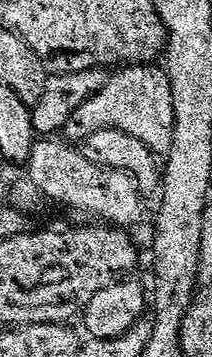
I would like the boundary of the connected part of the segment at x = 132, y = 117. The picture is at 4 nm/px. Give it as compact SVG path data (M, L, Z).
M150 64L124 66L120 72L109 75L106 86L90 98L90 102L82 102L74 118L66 122L62 136L68 142L82 142L90 138L90 134L98 134L98 130L122 130L138 142L157 154L167 154L174 142L174 94L170 86L170 78L163 67Z

